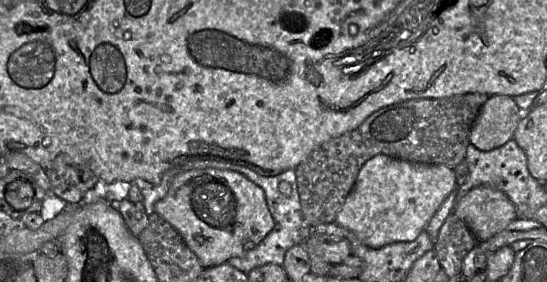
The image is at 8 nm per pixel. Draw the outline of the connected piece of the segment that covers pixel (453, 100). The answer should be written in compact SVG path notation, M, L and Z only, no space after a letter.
M466 93L447 98L402 101L373 112L356 129L318 146L295 167L305 223L313 226L334 222L361 167L378 154L456 168L465 159L471 127L489 97L483 93Z

